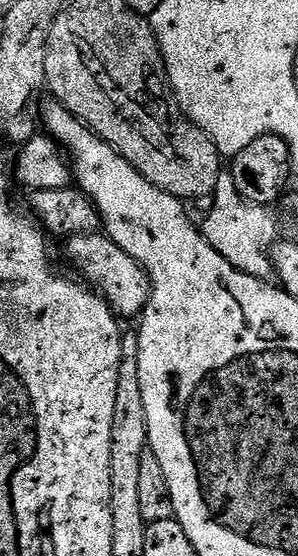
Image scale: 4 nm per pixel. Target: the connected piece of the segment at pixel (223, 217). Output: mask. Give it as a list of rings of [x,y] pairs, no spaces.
[[[221,172],[216,191],[211,198],[212,210],[208,213],[208,218],[202,224],[202,236],[208,242],[214,252],[223,259],[233,270],[248,274],[252,279],[264,279],[270,273],[270,250],[277,244],[276,240],[276,221],[271,217],[269,210],[264,207],[249,207],[240,200],[236,193],[236,188],[232,182],[231,172]]]

